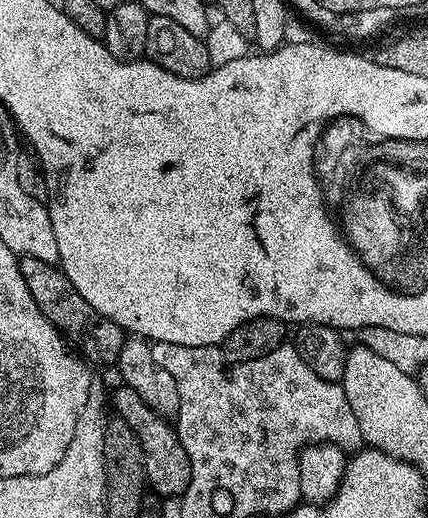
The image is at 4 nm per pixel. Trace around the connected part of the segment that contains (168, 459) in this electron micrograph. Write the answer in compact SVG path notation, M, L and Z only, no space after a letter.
M118 385L115 389L112 411L117 418L128 421L128 425L140 441L149 490L162 495L161 497L181 497L188 489L190 462L188 453L184 453L184 445L180 441L175 424L169 418L156 414L148 405L144 405L140 393L125 385Z

